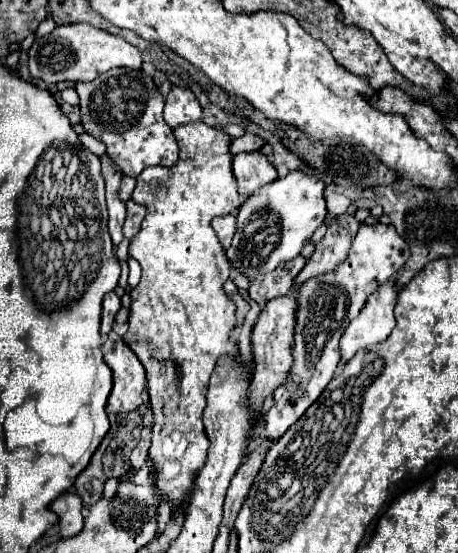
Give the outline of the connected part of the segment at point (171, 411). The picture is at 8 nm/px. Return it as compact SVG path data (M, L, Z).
M205 123L181 125L175 131L179 141L179 161L173 167L149 167L137 177L133 201L147 209L141 231L129 245L129 255L141 263L143 275L137 287L131 289L131 311L129 331L123 337L125 343L135 351L147 371L147 393L153 409L153 437L149 459L155 465L155 493L159 501L169 499L173 513L185 509L193 493L193 481L203 469L209 437L203 427L203 409L207 403L209 377L223 355L237 355L239 343L231 339L231 331L237 325L235 303L227 297L223 285L229 279L229 259L213 233L211 219L215 215L229 215L241 207L237 183L231 169L229 143L231 137Z

